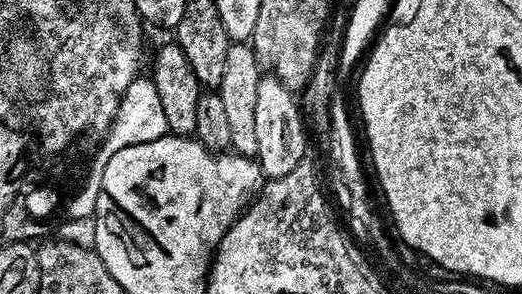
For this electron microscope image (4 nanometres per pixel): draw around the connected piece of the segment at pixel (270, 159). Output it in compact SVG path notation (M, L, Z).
M260 75L257 86L257 159L264 177L281 178L289 174L289 170L308 155L307 144L309 137L292 89L285 87L275 76Z

